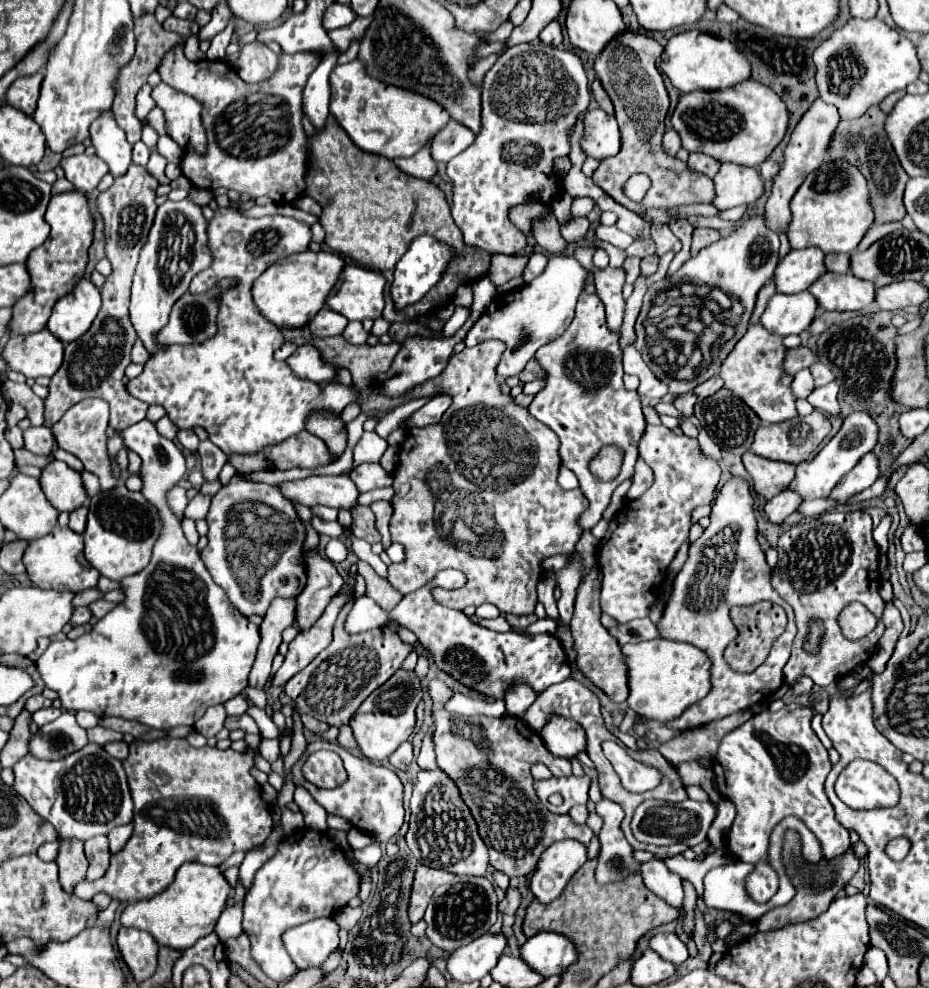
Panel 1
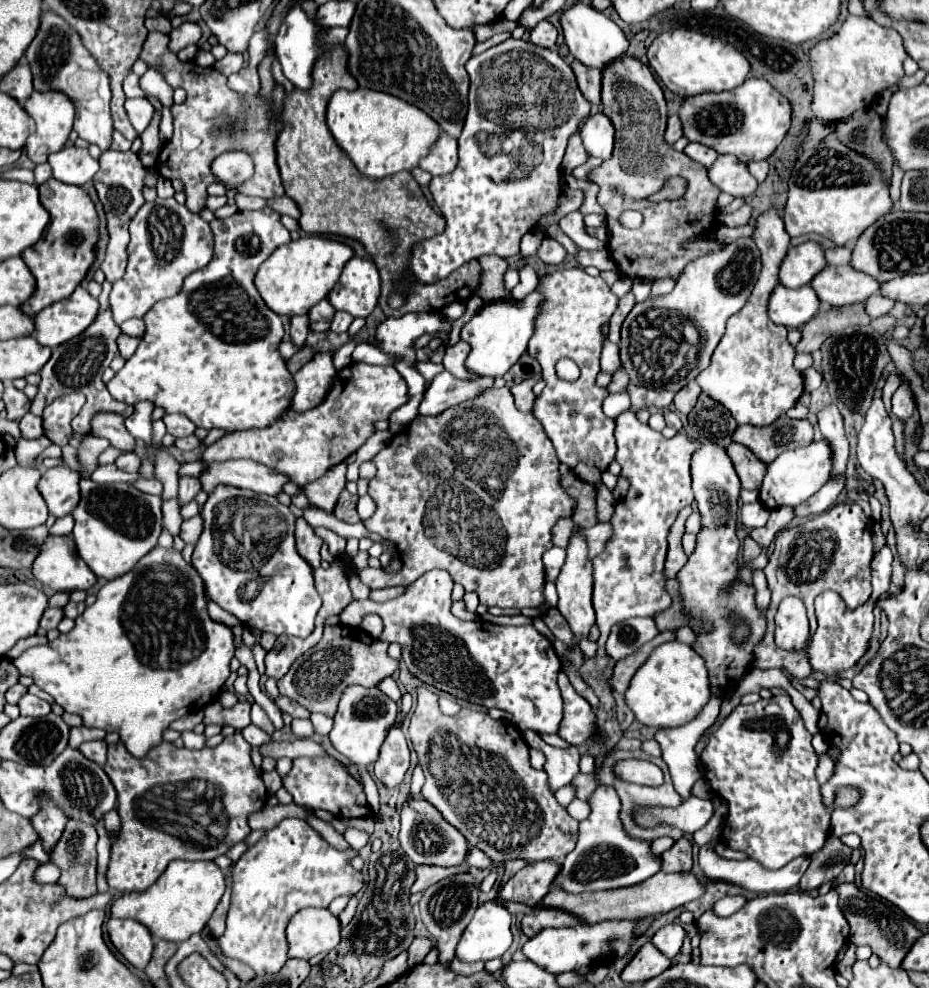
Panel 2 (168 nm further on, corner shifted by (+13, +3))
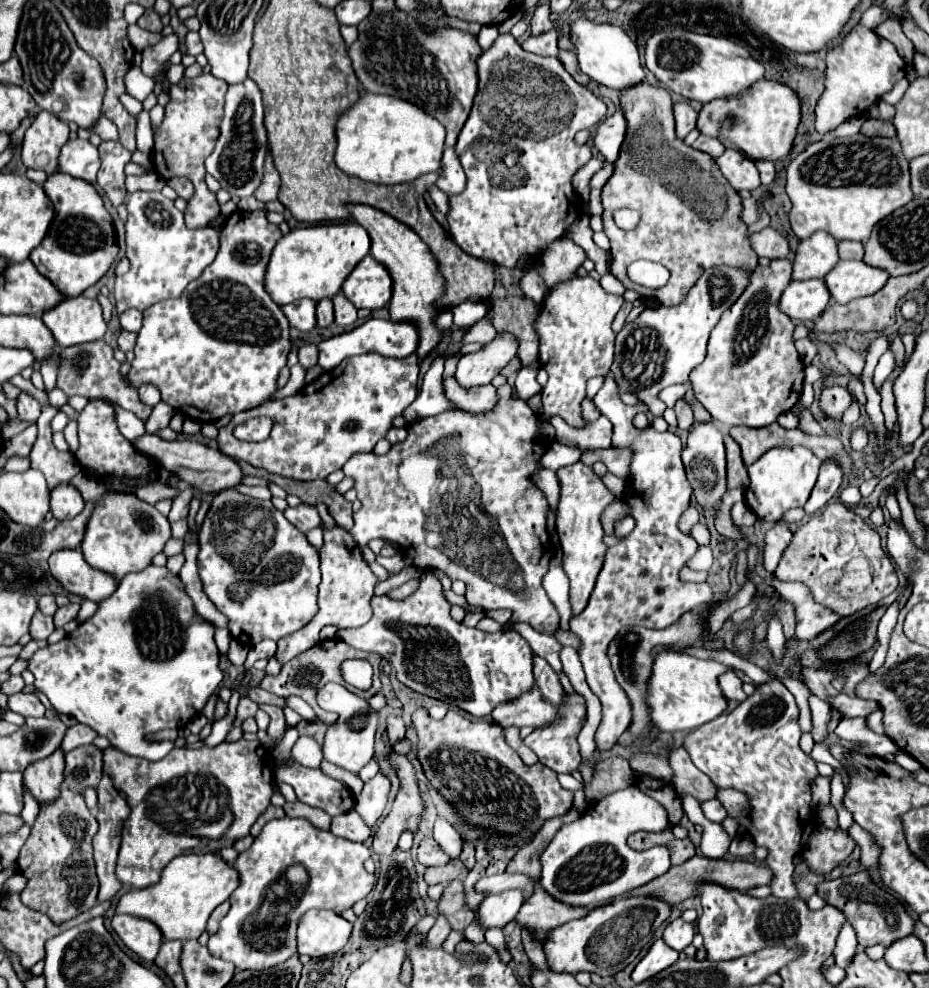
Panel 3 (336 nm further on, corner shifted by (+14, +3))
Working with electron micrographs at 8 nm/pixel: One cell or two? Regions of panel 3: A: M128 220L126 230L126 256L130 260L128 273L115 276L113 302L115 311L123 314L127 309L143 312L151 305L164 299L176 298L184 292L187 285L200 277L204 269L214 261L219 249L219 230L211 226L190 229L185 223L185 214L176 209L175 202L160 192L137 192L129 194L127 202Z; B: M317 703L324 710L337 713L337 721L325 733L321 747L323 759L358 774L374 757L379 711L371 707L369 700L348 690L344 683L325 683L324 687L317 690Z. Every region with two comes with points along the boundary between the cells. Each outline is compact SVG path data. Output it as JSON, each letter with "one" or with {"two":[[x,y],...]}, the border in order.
{"A":"one","B":"one"}

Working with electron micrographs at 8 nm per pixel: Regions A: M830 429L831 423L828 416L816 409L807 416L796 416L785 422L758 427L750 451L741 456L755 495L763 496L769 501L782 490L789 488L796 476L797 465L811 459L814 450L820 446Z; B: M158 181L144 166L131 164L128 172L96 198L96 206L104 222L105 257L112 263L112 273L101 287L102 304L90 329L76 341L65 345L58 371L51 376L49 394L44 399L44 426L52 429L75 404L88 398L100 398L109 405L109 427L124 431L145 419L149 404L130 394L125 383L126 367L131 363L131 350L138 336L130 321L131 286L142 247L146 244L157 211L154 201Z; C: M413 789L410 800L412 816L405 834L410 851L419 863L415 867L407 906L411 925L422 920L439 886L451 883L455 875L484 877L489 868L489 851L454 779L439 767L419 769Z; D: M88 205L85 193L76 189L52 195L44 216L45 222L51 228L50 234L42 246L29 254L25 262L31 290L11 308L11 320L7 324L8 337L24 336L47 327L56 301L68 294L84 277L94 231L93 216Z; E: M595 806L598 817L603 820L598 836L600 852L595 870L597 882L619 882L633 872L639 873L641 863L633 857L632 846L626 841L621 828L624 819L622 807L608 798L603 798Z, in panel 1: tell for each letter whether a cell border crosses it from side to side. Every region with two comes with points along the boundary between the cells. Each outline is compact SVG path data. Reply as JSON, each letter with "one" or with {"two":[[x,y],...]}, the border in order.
{"A":{"two":[[748,451],[768,459],[787,461],[796,465]]},"B":"one","C":{"two":[[419,864],[422,863],[430,867],[444,869],[455,874]]},"D":"one","E":"one"}

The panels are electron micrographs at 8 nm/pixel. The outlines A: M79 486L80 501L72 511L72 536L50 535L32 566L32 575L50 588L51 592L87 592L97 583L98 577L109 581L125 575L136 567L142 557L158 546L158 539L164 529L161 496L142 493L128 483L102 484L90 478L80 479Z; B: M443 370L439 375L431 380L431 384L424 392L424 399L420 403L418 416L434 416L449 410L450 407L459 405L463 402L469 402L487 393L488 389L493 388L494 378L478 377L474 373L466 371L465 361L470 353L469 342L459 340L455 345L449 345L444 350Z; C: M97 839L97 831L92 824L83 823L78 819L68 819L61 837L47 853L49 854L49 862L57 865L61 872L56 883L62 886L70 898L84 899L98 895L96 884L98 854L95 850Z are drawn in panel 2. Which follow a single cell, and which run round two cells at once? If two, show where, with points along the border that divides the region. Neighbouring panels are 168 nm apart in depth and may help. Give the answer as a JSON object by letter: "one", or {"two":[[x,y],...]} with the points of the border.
{"A":{"two":[[72,536],[71,539],[75,543],[77,554],[97,577]]},"B":{"two":[[445,370],[459,378],[471,379],[478,377]]},"C":"one"}

